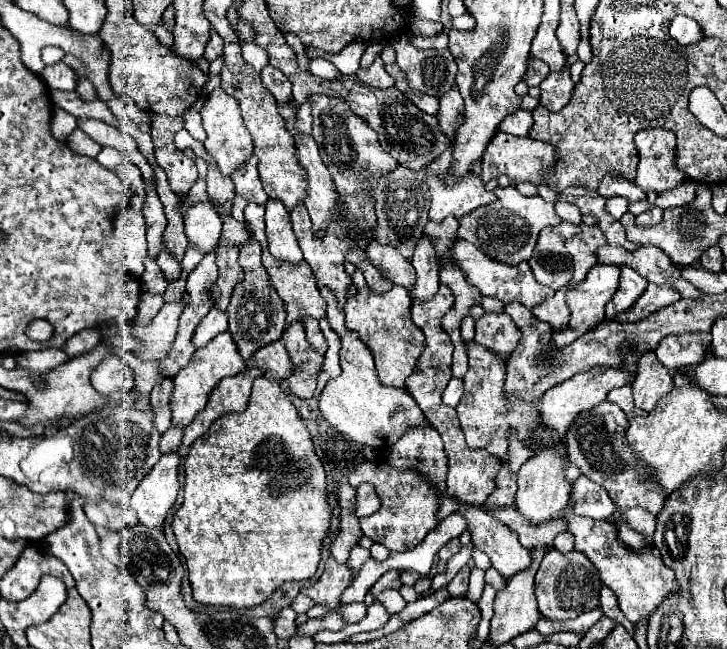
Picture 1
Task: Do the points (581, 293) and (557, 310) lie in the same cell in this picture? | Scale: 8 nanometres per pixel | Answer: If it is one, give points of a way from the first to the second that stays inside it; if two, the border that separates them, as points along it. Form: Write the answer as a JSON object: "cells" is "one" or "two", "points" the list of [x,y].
{"cells":"two","points":[[553,329],[560,329],[562,326],[565,326],[569,322],[570,311],[567,307],[565,299],[566,290],[568,290],[568,286]]}

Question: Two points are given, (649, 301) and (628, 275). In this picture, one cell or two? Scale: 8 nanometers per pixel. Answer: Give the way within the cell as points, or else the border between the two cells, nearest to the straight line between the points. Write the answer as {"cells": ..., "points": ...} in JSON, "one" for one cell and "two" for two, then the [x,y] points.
{"cells":"two","points":[[606,318],[615,318],[619,313],[630,309],[633,303],[645,292],[648,283]]}

